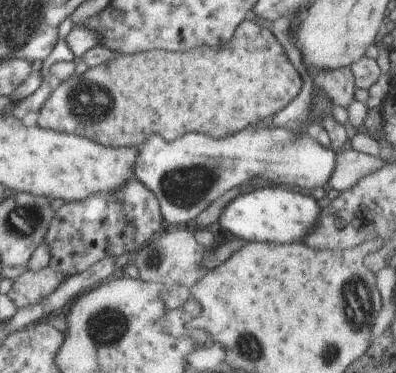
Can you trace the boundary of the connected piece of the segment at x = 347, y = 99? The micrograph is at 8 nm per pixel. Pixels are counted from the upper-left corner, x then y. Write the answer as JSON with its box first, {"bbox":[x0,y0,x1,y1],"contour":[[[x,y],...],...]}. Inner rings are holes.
{"bbox":[307,67,356,109],"contour":[[[307,67],[309,75],[313,77],[313,82],[317,90],[325,92],[335,106],[343,106],[348,109],[355,100],[353,97],[356,91],[354,76],[350,67],[317,71],[312,67]]]}

